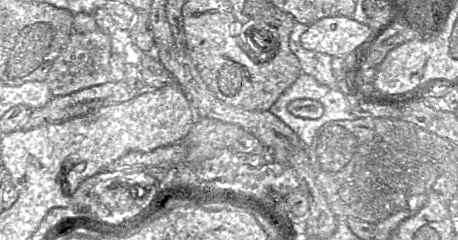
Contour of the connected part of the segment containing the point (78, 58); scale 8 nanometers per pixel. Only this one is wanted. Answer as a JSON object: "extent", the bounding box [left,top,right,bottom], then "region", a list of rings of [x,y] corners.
{"extent":[45,29,112,97],"region":[[[96,29],[91,32],[72,32],[68,42],[55,59],[45,82],[53,97],[71,93],[109,82],[109,62],[112,55],[112,37]]]}

